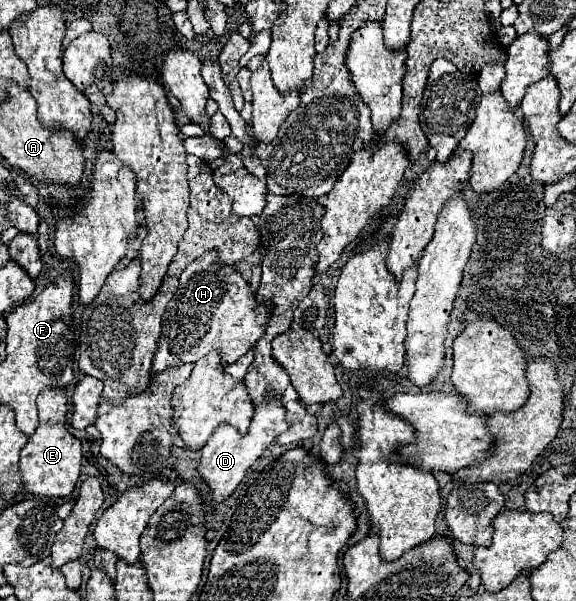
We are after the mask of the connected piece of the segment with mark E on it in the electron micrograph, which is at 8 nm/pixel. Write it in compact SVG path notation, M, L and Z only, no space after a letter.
M54 387L44 389L38 395L36 403L38 403L40 423L36 431L30 435L28 445L20 453L20 473L24 489L38 497L68 497L74 491L76 481L80 477L82 445L66 429L66 413L68 413L66 389L54 389Z

